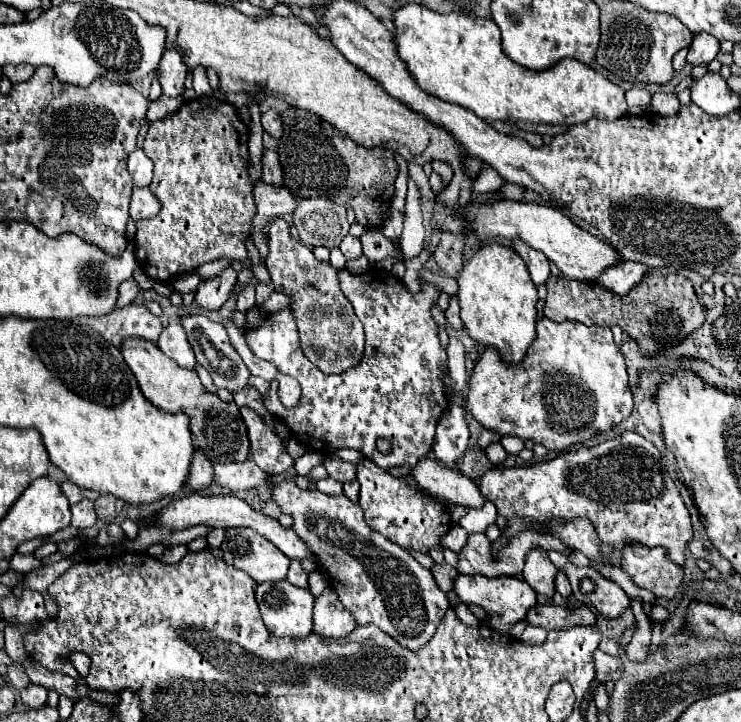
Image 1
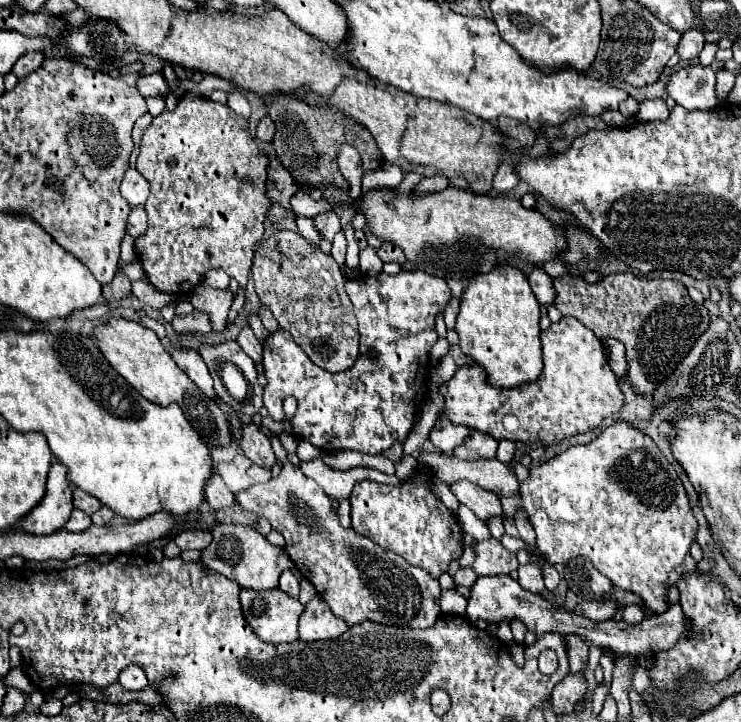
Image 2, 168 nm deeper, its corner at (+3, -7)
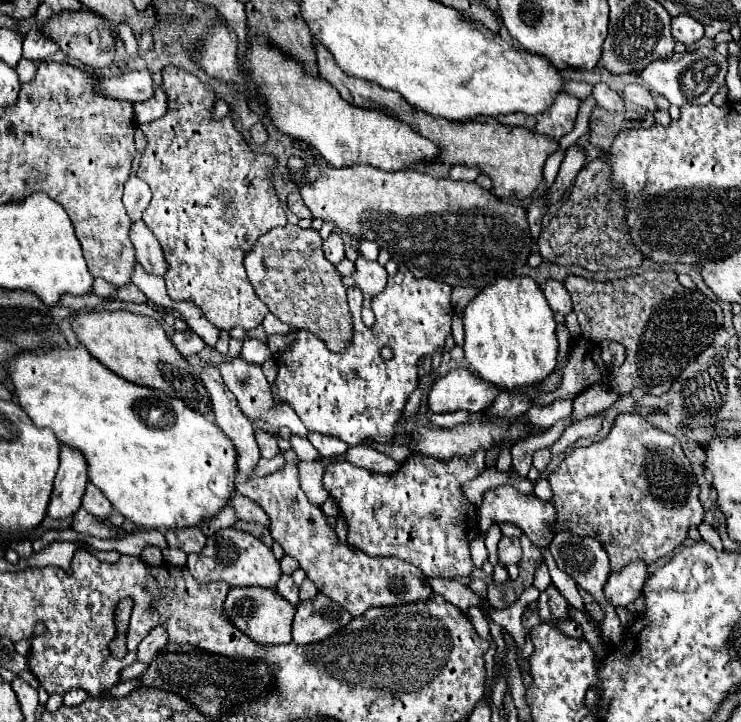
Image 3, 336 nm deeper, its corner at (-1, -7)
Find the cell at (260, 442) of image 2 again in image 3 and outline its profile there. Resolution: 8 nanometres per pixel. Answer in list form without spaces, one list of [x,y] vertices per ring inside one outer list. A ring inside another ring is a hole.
[[[258,430],[258,432],[256,432],[256,442],[258,442],[258,446],[260,446],[262,458],[274,458],[274,456],[280,452],[280,448],[278,448],[278,444],[276,444],[276,438],[274,438],[272,434],[264,432],[264,430]]]

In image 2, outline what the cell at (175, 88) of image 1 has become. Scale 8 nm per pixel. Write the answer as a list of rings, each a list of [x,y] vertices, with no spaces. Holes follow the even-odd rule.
[[[154,72],[154,74],[144,74],[138,78],[136,82],[136,90],[142,96],[166,96],[168,94],[168,84],[164,80],[162,72]]]

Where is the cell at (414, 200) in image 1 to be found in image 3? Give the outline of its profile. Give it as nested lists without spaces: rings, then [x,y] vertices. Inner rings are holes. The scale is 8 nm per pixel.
[[[452,166],[452,170],[450,170],[450,178],[452,180],[474,182],[478,178],[478,174],[480,174],[478,168],[468,168],[468,166]]]

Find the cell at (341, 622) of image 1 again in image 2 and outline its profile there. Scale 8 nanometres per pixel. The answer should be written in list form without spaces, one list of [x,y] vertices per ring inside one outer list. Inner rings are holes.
[[[314,596],[300,616],[300,640],[334,640],[348,630],[348,624],[332,614],[320,596]]]

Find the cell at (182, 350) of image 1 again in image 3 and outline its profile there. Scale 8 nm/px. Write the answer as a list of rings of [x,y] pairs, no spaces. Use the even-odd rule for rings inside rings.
[[[204,368],[200,374],[212,402],[212,412],[216,416],[216,424],[224,430],[224,434],[234,442],[238,450],[238,470],[250,476],[260,460],[260,450],[254,440],[252,422],[240,412],[236,398],[226,388],[218,368]]]

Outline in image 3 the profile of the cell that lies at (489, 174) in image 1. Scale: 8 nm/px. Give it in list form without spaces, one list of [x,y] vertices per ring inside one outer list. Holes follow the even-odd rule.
[[[560,92],[560,96],[556,96],[548,112],[536,114],[536,132],[560,140],[568,132],[572,132],[578,116],[578,108],[580,108],[580,100],[576,96],[568,92]]]

